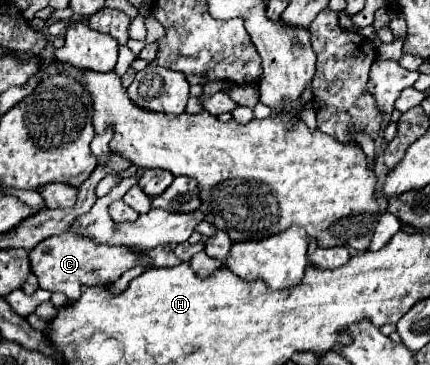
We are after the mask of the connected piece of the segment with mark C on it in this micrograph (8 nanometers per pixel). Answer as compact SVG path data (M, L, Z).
M71 234L51 236L37 244L29 252L31 270L39 278L39 286L51 292L63 292L69 300L79 298L79 286L95 286L115 282L123 272L135 268L139 264L139 256L125 246L95 246L95 242L87 242L85 238L71 238Z

